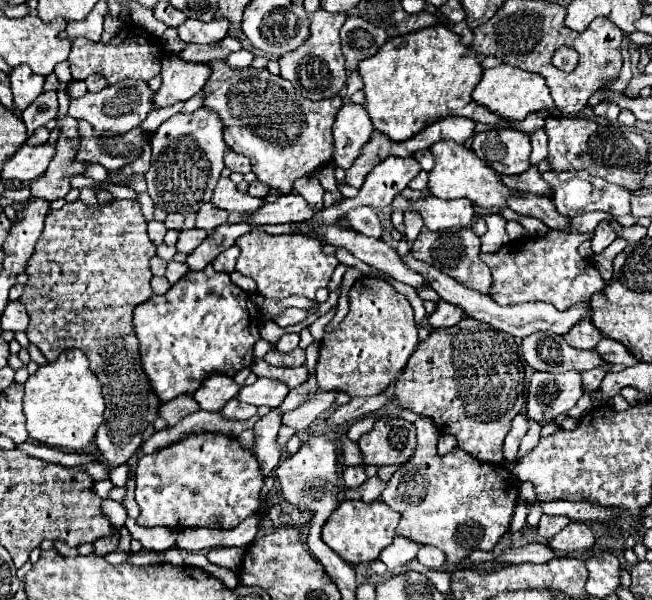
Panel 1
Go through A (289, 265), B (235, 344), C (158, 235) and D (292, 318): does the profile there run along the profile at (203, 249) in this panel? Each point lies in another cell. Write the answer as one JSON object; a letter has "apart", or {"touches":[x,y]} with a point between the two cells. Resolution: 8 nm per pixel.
{"A":{"touches":[241,235]},"B":{"touches":[200,269]},"C":"apart","D":"apart"}

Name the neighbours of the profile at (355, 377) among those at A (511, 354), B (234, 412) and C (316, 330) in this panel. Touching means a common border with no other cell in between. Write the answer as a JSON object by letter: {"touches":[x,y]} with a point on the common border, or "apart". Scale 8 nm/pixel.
{"A":{"touches":[407,361]},"B":"apart","C":{"touches":[320,341]}}

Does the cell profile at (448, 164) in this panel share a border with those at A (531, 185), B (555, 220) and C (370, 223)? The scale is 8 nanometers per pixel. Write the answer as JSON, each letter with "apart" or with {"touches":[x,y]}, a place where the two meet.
{"A":{"touches":[504,184]},"B":{"touches":[507,198]},"C":"apart"}

